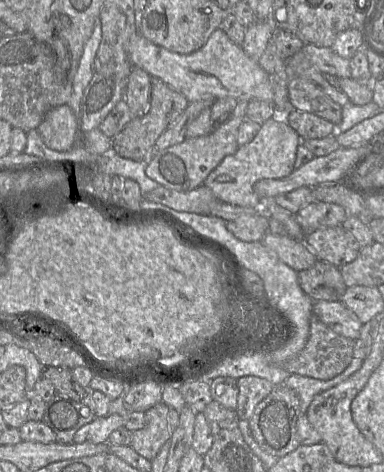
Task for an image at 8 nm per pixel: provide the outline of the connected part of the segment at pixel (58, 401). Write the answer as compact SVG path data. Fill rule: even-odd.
M92 390L81 401L74 401L66 395L55 394L47 402L42 421L56 434L60 444L71 444L75 433L96 418Z

